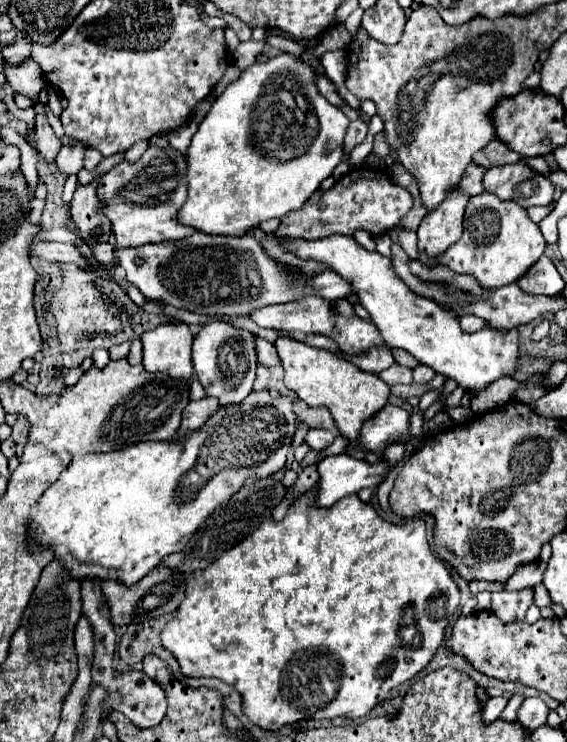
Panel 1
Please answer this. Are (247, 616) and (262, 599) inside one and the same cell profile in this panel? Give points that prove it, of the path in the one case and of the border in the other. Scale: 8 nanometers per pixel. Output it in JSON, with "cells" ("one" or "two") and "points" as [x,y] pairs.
{"cells":"one","points":[[249,602]]}

